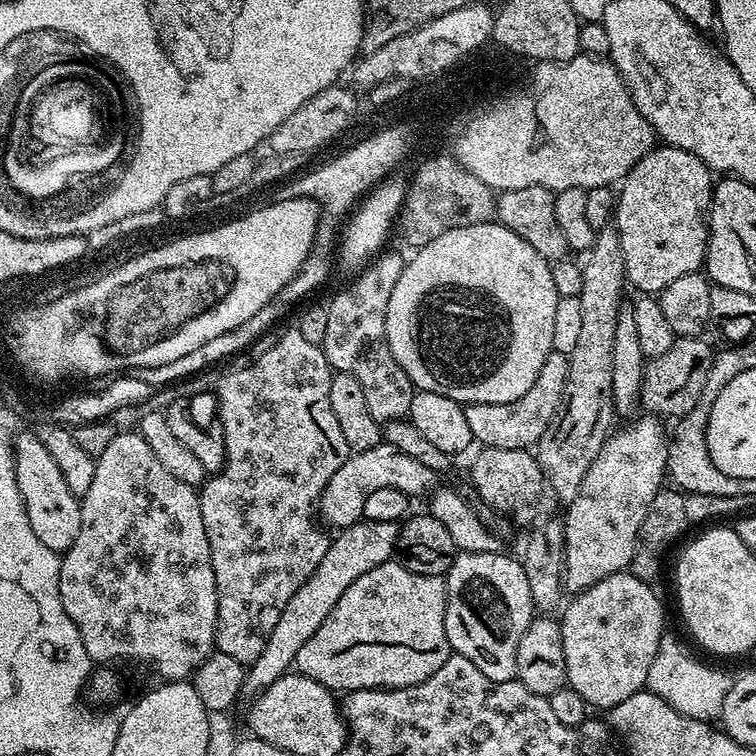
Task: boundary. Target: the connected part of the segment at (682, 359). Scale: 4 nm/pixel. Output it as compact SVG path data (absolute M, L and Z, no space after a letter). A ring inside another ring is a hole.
M680 338L666 354L658 354L658 358L648 360L644 365L644 386L642 404L649 413L657 417L672 416L679 418L690 414L694 406L704 400L706 378L712 369L714 348L704 338Z

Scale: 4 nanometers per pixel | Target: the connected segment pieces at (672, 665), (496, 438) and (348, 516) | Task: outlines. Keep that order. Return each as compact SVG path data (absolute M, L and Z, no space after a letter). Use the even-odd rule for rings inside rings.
M672 634L660 639L658 654L654 654L654 662L650 662L648 684L654 686L658 698L665 700L674 710L686 714L695 720L715 721L719 717L722 706L726 702L726 694L732 689L733 677L703 664L696 656L691 656Z
M562 352L547 356L539 370L534 385L523 395L508 403L474 403L464 405L464 417L470 425L470 434L477 445L486 448L531 449L537 445L542 434L554 422L563 404L565 381L569 370L569 357Z
M380 443L370 450L352 452L348 461L330 478L327 487L320 496L318 505L319 515L325 525L333 526L336 530L348 528L359 521L364 515L366 498L374 494L382 486L394 486L394 490L402 490L409 498L416 498L425 492L431 493L434 488L432 484L434 472L422 465L415 458L410 458L394 446Z

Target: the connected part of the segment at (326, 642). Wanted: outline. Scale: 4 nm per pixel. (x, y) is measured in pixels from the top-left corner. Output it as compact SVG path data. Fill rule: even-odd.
M399 562L382 564L349 586L326 616L318 630L299 650L295 671L314 678L333 693L347 694L367 688L409 688L433 676L453 655L446 638L448 586L444 576L414 574Z

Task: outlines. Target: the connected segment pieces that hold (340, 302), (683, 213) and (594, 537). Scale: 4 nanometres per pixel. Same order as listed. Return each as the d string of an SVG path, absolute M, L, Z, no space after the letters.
M390 252L381 253L349 290L338 293L327 303L326 338L321 348L333 368L357 378L366 397L371 416L381 424L407 417L414 395L414 385L401 368L394 368L395 360L384 334L386 306L404 269L405 259Z
M656 146L652 151L645 154L634 167L628 171L618 188L618 199L614 205L614 221L621 235L622 256L625 258L625 274L627 283L636 287L640 294L659 294L663 288L670 286L670 282L682 278L682 274L699 272L705 267L708 254L708 210L712 206L712 189L714 187L714 172L699 160L692 152L685 149L669 146Z
M644 414L644 417L641 418L641 420L636 420L633 419L631 422L633 424L628 424L625 426L625 428L620 428L611 433L611 435L608 436L607 440L605 441L604 445L601 446L601 452L598 454L596 458L594 458L594 462L592 465L590 465L589 469L586 470L585 477L582 478L580 488L577 489L576 494L572 499L570 500L570 503L567 505L569 506L568 508L568 513L565 514L564 518L562 518L562 525L564 527L564 573L563 573L563 587L567 589L569 593L575 594L577 592L584 592L589 588L590 586L594 586L594 582L602 582L602 578L606 578L610 574L614 574L615 572L622 572L625 571L629 567L628 563L631 562L632 560L632 555L637 555L638 552L638 541L641 539L642 536L642 529L644 528L644 519L646 518L646 514L648 513L648 507L650 506L650 502L654 502L654 494L658 494L660 492L660 489L662 485L665 483L666 480L666 469L668 467L668 445L670 443L669 437L666 435L666 428L664 432L664 428L659 419L655 415L652 414Z

